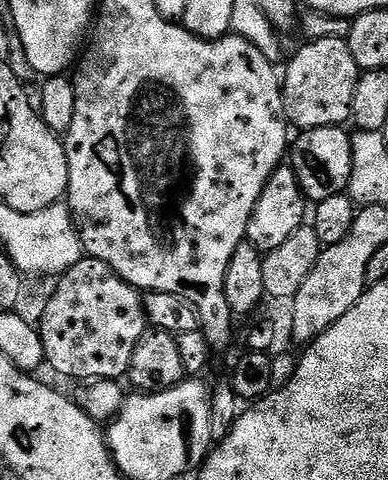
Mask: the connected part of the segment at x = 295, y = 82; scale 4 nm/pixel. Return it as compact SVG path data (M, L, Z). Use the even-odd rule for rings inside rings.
M322 36L311 44L306 44L290 60L286 72L281 77L282 101L287 121L298 130L307 128L337 128L345 125L352 114L352 97L356 95L356 82L360 70L356 66L356 58L352 58L352 50L346 45L345 39L339 36Z

